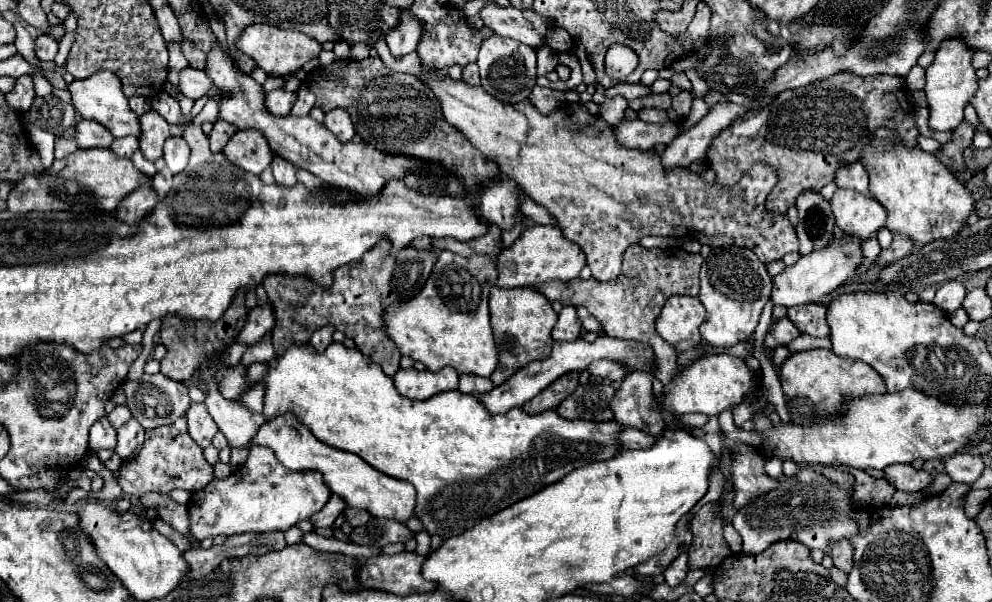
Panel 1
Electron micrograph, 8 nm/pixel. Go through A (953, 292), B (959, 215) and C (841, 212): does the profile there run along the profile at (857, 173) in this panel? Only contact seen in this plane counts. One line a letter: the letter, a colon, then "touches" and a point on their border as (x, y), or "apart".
A: apart
B: touches (868, 177)
C: touches (856, 191)

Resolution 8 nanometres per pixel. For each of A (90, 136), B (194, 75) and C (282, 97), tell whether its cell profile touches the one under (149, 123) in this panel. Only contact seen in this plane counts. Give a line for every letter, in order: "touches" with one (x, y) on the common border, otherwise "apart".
A: apart
B: apart
C: apart

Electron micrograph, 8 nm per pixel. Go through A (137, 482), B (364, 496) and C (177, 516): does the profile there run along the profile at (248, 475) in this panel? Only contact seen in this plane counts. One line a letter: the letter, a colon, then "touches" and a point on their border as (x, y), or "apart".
A: touches (202, 487)
B: touches (294, 470)
C: touches (190, 525)

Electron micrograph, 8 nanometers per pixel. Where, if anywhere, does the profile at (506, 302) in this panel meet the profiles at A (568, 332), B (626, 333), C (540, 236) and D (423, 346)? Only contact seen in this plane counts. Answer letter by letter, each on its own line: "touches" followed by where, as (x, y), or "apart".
A: touches (552, 328)
B: touches (543, 294)
C: touches (514, 287)
D: touches (492, 331)

